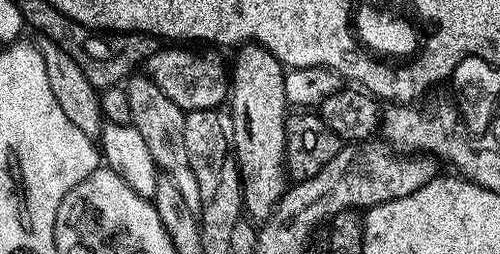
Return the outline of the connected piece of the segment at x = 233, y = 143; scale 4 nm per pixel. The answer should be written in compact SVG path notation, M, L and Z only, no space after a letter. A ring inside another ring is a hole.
M245 43L235 52L236 64L232 67L232 119L230 115L230 147L234 158L240 166L240 176L244 186L244 209L247 218L252 221L265 221L272 216L276 202L286 190L286 168L284 166L284 146L286 133L284 120L290 114L286 101L286 85L284 84L284 64L258 43Z

